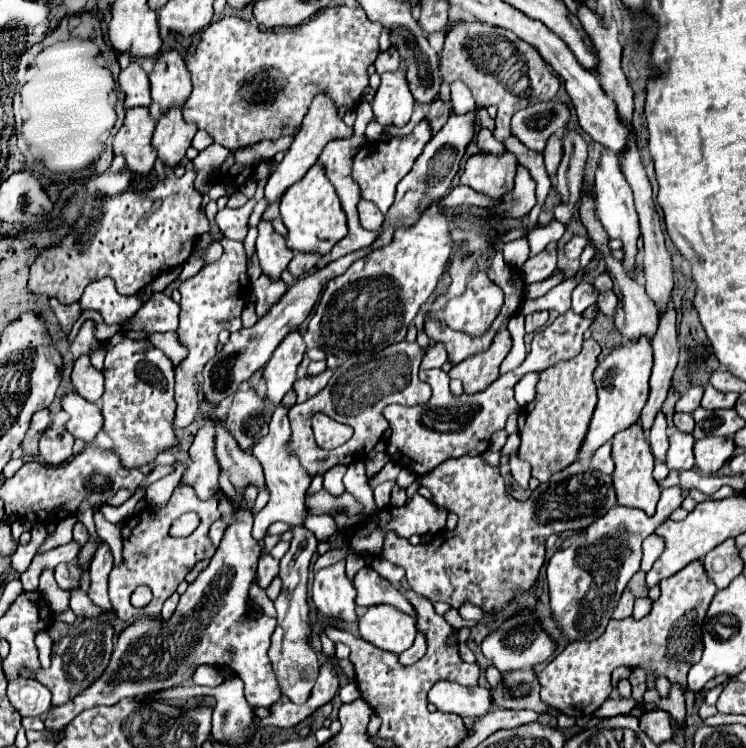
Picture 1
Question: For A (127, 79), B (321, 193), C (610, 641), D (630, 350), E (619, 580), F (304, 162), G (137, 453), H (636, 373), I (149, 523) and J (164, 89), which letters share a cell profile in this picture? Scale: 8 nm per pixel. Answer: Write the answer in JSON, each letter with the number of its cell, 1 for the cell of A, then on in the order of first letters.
{"A":1,"B":2,"C":3,"D":4,"E":5,"F":6,"G":7,"H":4,"I":8,"J":9}

